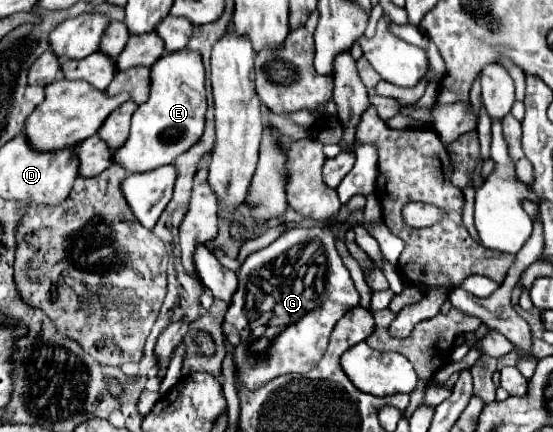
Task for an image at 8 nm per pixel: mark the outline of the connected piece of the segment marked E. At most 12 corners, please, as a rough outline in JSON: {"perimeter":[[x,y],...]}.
{"perimeter":[[198,51],[152,65],[150,99],[114,151],[128,173],[186,153],[204,133]]}

